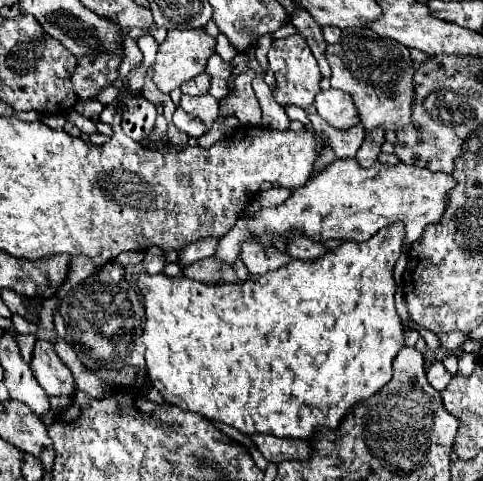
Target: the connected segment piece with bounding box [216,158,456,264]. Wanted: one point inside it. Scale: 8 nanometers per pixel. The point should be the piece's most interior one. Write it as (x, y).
(344, 202)

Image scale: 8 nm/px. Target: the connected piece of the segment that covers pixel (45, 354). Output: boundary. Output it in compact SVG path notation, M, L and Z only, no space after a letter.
M38 340L34 346L30 368L38 384L46 390L48 396L72 394L74 392L74 378L66 364L58 358L54 346L46 340Z

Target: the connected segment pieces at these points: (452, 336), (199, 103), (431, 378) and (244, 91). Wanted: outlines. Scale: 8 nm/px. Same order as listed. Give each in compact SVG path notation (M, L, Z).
M442 332L442 334L438 334L438 340L440 340L440 346L444 350L452 352L452 350L456 350L466 340L466 334L462 334L462 332L448 332L448 334Z
M182 94L180 98L180 108L186 110L188 114L192 114L194 118L202 120L206 124L206 128L210 128L216 120L216 98L212 98L210 94L206 96L196 96L196 98L190 98L186 94Z
M434 362L428 370L426 370L426 378L430 382L432 388L436 388L438 392L442 392L446 388L446 384L452 380L452 376L444 370L442 362Z
M254 70L242 72L234 80L234 92L220 100L220 116L236 116L242 126L260 126L262 110L252 90Z

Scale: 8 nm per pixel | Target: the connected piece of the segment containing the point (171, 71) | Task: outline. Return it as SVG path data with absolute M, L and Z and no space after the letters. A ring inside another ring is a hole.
M204 28L198 30L168 30L166 40L160 44L160 52L156 54L154 64L154 84L168 94L174 88L180 88L184 82L192 80L194 76L200 76L206 72L206 62L214 54L216 38L206 34Z

